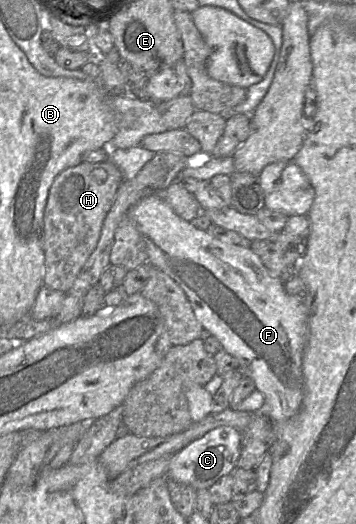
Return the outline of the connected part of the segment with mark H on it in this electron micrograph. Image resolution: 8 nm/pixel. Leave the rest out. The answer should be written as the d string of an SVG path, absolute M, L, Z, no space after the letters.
M110 159L102 163L81 162L54 179L43 217L43 286L64 293L71 289L98 244L104 219L123 180L121 170Z

